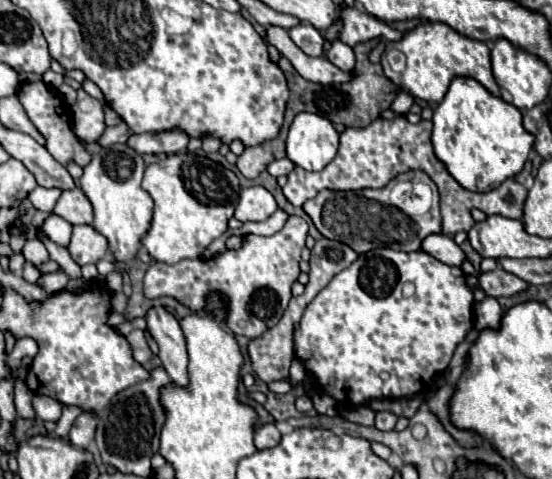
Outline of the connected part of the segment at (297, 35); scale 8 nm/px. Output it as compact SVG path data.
M301 22L293 28L289 28L291 40L309 56L321 56L323 54L323 34L313 28L309 22Z

